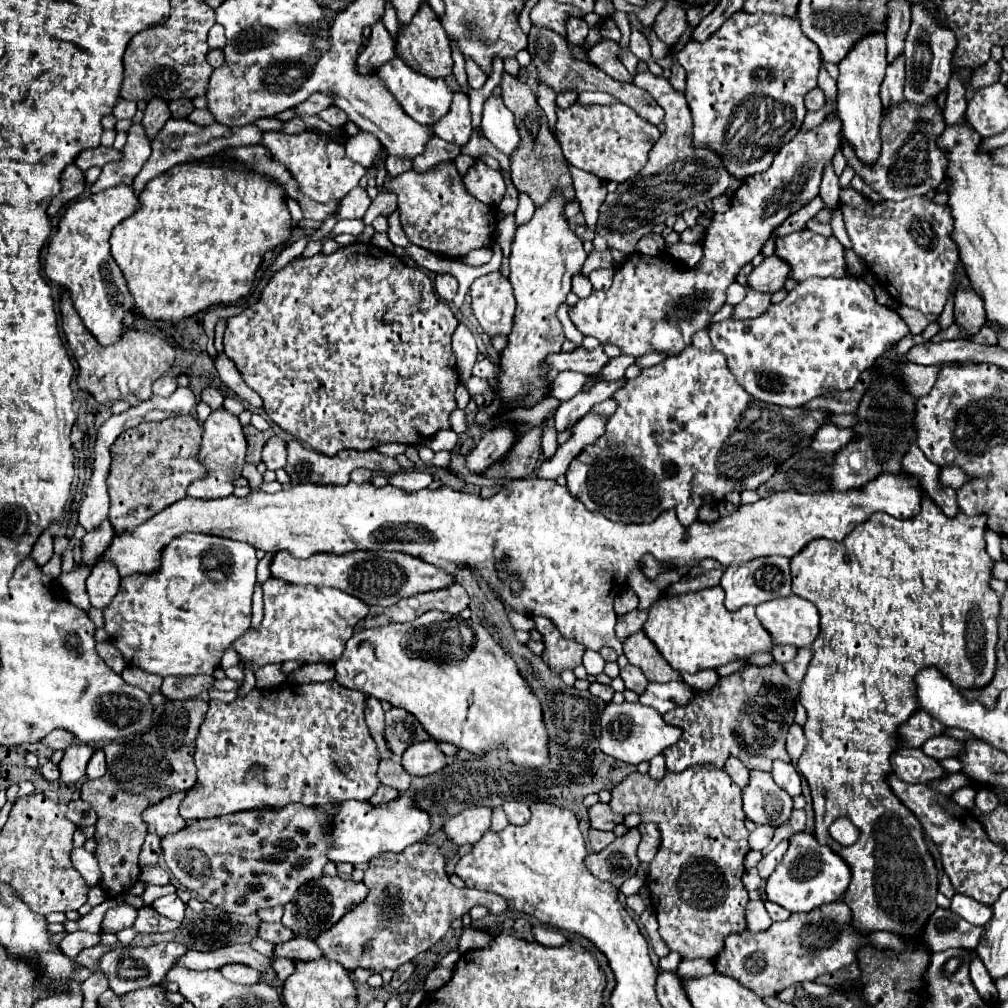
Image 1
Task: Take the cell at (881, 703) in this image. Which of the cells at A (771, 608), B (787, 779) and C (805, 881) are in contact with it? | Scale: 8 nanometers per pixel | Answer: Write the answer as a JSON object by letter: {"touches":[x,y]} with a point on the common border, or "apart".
{"A":{"touches":[817,611]},"B":{"touches":[798,770]},"C":{"touches":[839,855]}}

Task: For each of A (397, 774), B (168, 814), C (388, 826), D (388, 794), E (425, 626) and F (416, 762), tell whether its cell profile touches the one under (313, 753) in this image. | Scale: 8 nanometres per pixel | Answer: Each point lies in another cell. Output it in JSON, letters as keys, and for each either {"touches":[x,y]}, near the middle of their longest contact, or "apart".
{"A":{"touches":[377,774]},"B":{"touches":[179,808]},"C":{"touches":[355,799]},"D":{"touches":[374,793]},"E":{"touches":[349,687]},"F":"apart"}

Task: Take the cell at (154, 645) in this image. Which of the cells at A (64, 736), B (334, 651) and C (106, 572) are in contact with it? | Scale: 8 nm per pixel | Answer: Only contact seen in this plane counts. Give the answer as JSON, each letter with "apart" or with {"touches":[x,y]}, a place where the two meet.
{"A":"apart","B":{"touches":[240,635]},"C":{"touches":[114,595]}}

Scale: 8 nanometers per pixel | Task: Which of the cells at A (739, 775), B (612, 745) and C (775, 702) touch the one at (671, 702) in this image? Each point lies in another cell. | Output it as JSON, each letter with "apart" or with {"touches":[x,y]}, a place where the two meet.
{"A":"apart","B":{"touches":[650,707]},"C":{"touches":[682,706]}}

